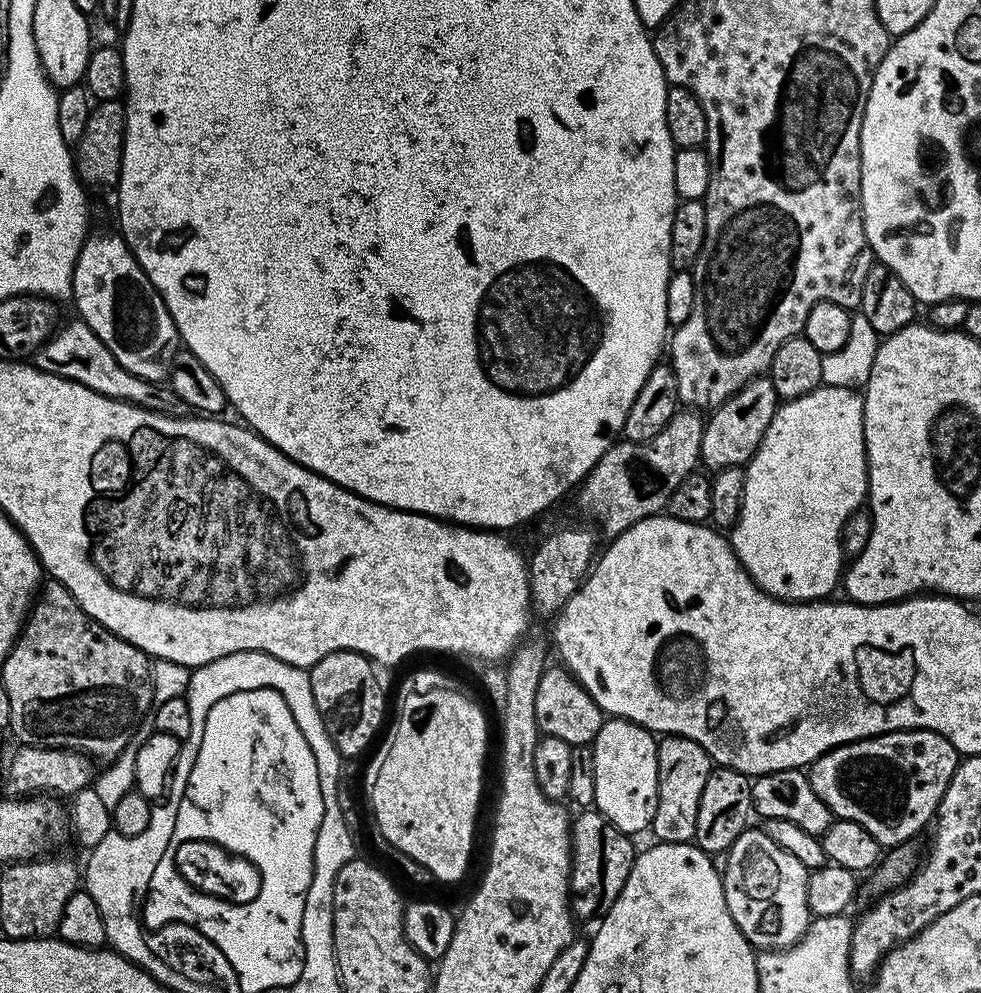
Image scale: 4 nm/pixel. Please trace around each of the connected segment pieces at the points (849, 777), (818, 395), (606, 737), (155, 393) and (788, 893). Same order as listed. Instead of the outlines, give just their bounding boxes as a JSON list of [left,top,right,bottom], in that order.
[[807,728,957,850],[730,385,869,602],[590,719,658,834],[34,318,186,416],[722,826,810,950]]

